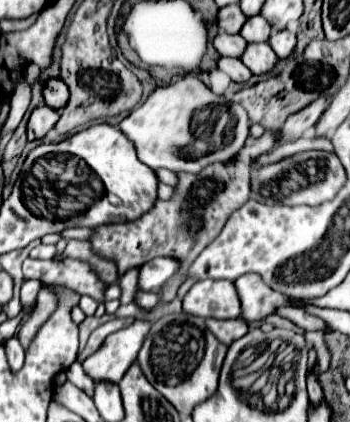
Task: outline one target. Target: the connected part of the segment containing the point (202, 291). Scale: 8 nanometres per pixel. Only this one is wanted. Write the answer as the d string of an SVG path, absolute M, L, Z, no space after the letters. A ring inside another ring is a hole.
M205 279L195 283L183 299L183 309L189 315L197 317L215 317L215 319L239 319L241 301L237 289L231 281L213 281Z

